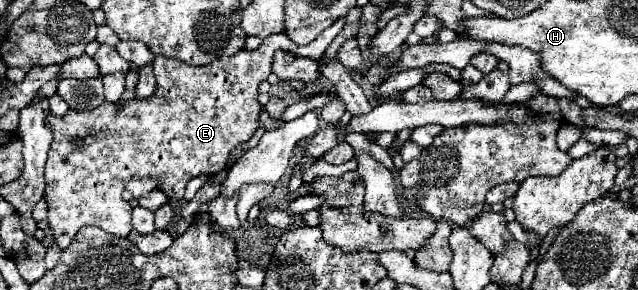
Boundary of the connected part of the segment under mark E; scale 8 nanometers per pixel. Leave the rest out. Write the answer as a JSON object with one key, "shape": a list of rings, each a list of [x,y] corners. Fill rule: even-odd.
{"shape":[[[339,18],[335,24],[331,24],[327,30],[323,30],[323,32],[321,32],[311,44],[307,44],[307,46],[297,46],[297,44],[293,44],[285,34],[271,34],[271,36],[263,38],[263,42],[261,42],[261,46],[259,46],[257,50],[239,50],[235,56],[223,56],[223,58],[219,58],[219,60],[213,60],[213,62],[207,64],[207,66],[197,66],[197,68],[195,68],[195,66],[189,66],[189,64],[185,64],[185,62],[181,62],[181,60],[171,60],[171,58],[165,58],[165,56],[155,56],[153,66],[155,66],[155,76],[157,76],[157,88],[155,88],[155,92],[153,92],[147,100],[129,100],[121,109],[118,108],[118,104],[111,104],[105,101],[97,108],[87,110],[87,112],[69,110],[67,116],[63,116],[63,118],[57,118],[57,116],[51,116],[51,114],[49,114],[49,116],[47,116],[47,122],[49,122],[49,126],[53,128],[53,142],[51,142],[49,158],[47,158],[47,166],[45,166],[45,182],[47,182],[45,200],[47,200],[47,208],[49,208],[49,212],[47,212],[47,224],[49,224],[51,232],[53,232],[55,244],[57,244],[61,250],[65,250],[65,248],[71,244],[73,236],[77,234],[77,230],[79,230],[81,226],[87,226],[87,224],[95,224],[95,226],[99,226],[101,230],[109,232],[109,234],[127,238],[132,230],[132,207],[122,198],[122,193],[123,190],[125,190],[125,184],[127,184],[129,180],[133,180],[133,178],[157,178],[157,180],[161,182],[165,194],[167,194],[171,200],[179,200],[179,198],[183,198],[185,184],[187,184],[191,178],[195,178],[195,176],[209,176],[209,174],[221,172],[221,170],[227,166],[229,152],[231,152],[237,144],[247,142],[247,140],[255,134],[255,130],[259,128],[259,112],[261,112],[263,108],[261,108],[261,104],[257,102],[257,96],[259,96],[257,86],[259,86],[263,80],[267,80],[267,76],[272,73],[271,66],[275,52],[277,52],[277,50],[285,50],[285,52],[291,52],[291,54],[297,54],[297,56],[305,56],[305,58],[311,58],[311,60],[319,60],[319,58],[325,54],[327,46],[333,42],[333,38],[343,30],[343,26],[345,26],[345,18]]]}

